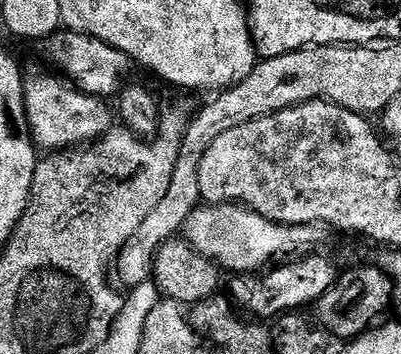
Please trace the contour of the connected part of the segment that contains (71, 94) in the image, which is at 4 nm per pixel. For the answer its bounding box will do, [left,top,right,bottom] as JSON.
[24,74,115,153]

